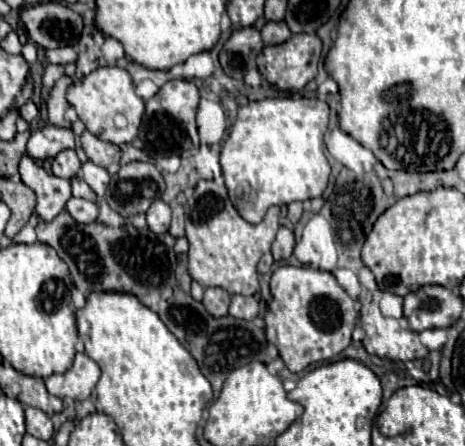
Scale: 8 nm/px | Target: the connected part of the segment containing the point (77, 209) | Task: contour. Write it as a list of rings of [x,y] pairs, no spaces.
[[[70,198],[66,210],[72,214],[72,218],[76,218],[76,222],[80,224],[90,224],[98,218],[98,204],[84,200],[84,198]]]

